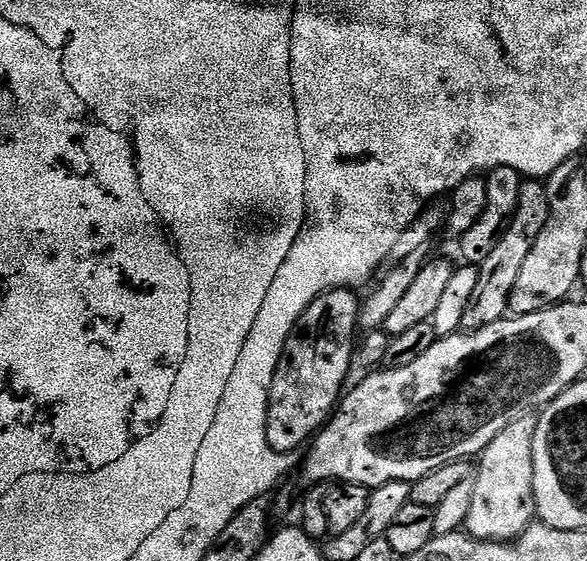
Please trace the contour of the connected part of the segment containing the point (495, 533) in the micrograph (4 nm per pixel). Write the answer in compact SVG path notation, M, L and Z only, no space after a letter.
M517 427L504 429L479 455L481 470L476 470L473 482L473 509L469 513L467 532L470 537L512 541L534 520L537 504L533 498L533 438L528 432L520 433Z

